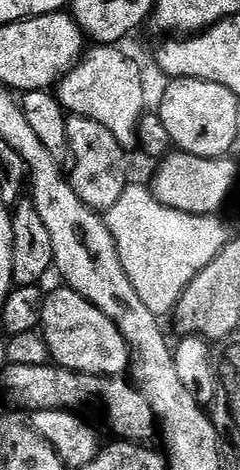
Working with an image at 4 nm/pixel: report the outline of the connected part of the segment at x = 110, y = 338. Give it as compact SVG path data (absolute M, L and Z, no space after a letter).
M59 286L56 292L48 291L46 293L43 302L42 332L43 340L47 343L48 350L51 351L50 359L60 368L68 368L74 372L84 372L94 376L123 376L133 363L131 345L121 334L121 330L117 330L117 326L112 320L105 318L105 314L101 314L101 310L97 310L97 306L93 306L88 300L81 298L81 294L77 294L77 290L72 288Z

